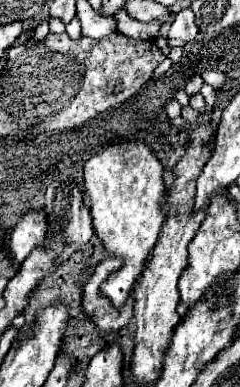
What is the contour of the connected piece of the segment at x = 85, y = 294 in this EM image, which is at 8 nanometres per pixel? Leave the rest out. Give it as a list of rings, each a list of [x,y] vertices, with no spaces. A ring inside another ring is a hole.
[[[104,258],[82,290],[82,310],[94,322],[94,326],[98,328],[100,334],[118,332],[132,318],[132,298],[128,300],[126,308],[116,310],[110,304],[110,300],[98,292],[98,284],[102,284],[102,280],[110,274],[110,268],[118,268],[118,260]]]

